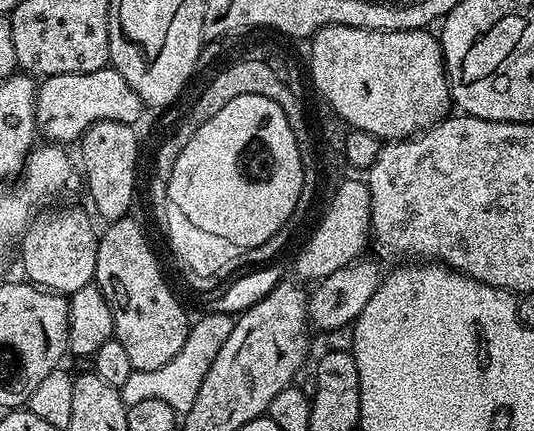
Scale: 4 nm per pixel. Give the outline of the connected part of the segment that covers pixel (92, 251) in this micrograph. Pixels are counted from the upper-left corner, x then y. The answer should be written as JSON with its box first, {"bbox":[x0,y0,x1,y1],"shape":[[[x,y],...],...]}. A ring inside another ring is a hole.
{"bbox":[19,209,99,295],"shape":[[[57,209],[54,213],[49,212],[42,212],[19,242],[21,269],[26,273],[22,274],[42,289],[70,295],[93,281],[99,233],[96,228],[93,230],[94,218],[89,218],[81,209]]]}

